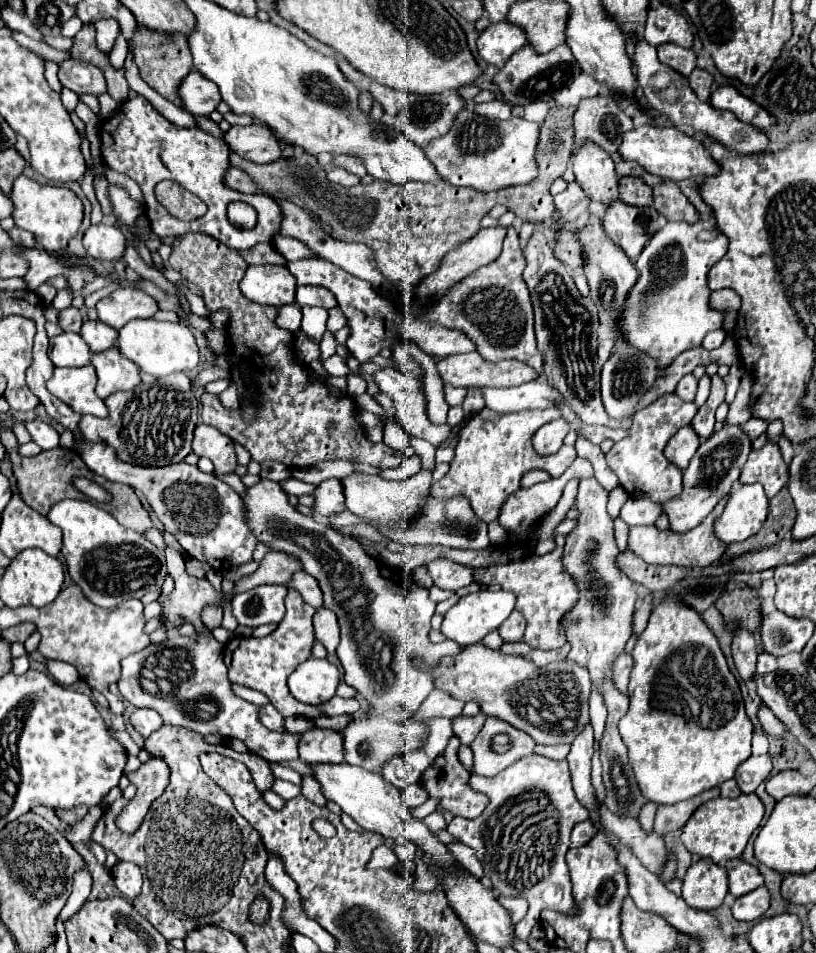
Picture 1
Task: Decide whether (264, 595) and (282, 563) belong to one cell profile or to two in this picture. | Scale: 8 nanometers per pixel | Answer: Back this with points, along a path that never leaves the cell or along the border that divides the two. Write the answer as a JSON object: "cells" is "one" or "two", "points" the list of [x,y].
{"cells":"two","points":[[233,598],[234,596],[236,596],[236,594],[248,592],[248,590],[251,590],[252,588],[257,588],[261,585],[287,585]]}

